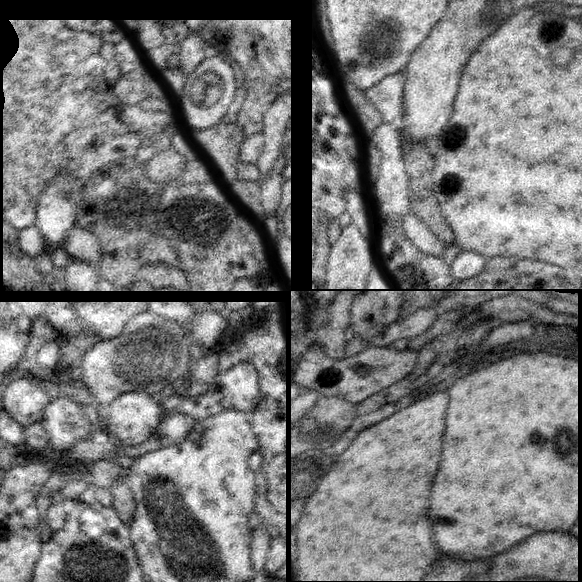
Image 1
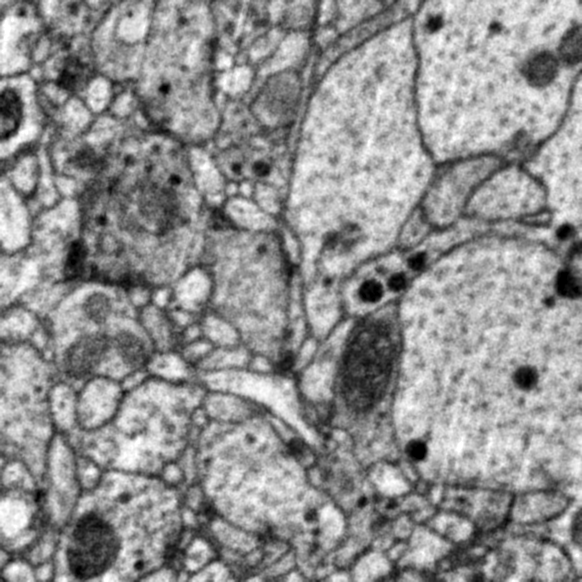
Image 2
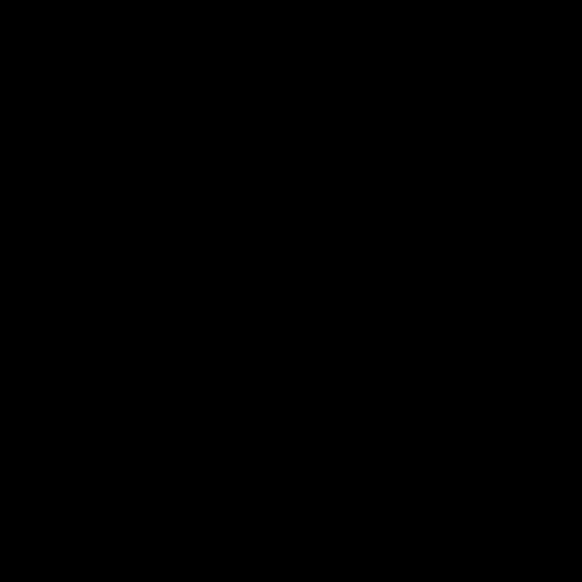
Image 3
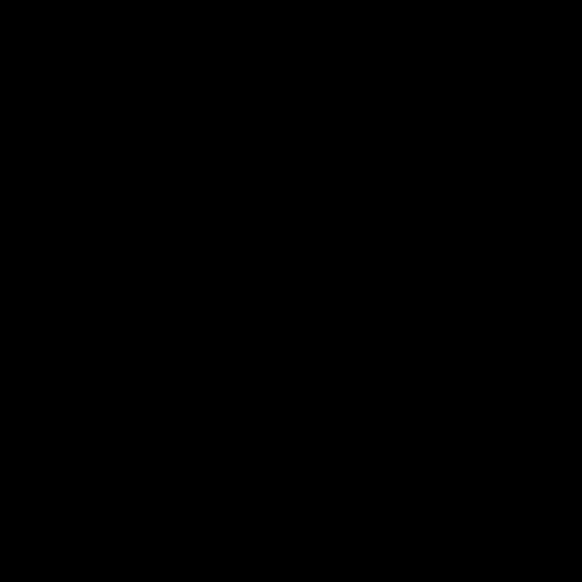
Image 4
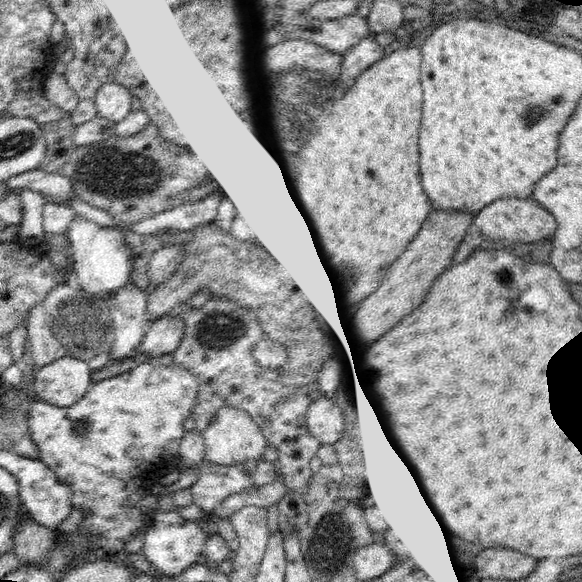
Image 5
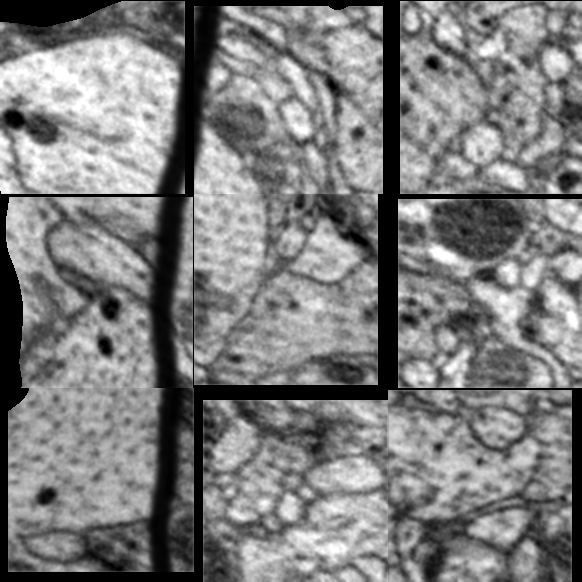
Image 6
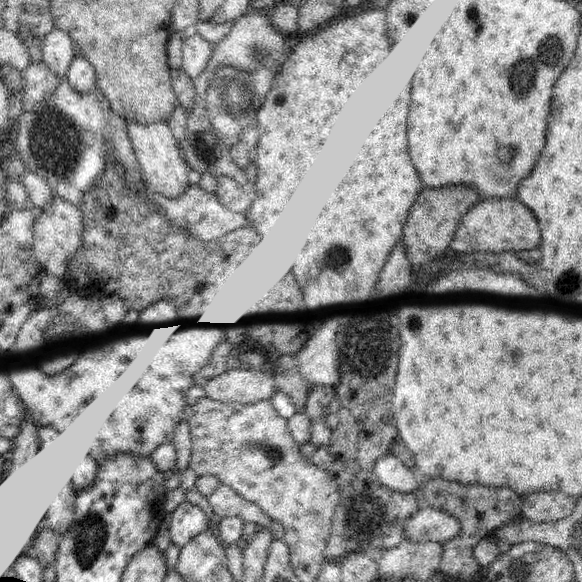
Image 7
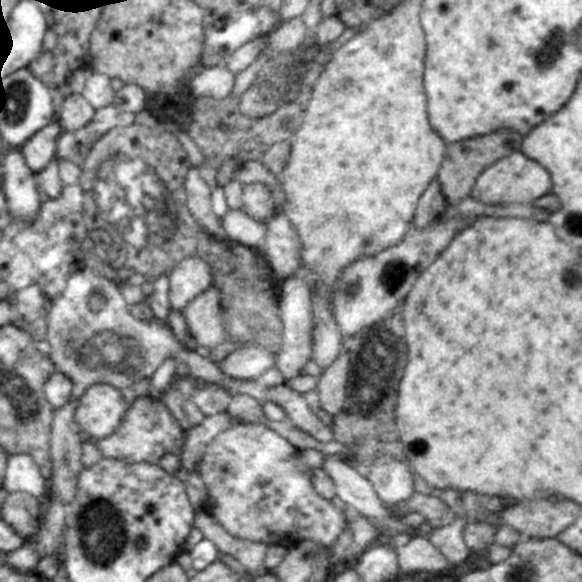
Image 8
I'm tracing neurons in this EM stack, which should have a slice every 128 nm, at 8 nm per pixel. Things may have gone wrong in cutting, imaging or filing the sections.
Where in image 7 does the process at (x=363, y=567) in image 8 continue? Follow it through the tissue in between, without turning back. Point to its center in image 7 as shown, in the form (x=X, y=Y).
(x=360, y=568)

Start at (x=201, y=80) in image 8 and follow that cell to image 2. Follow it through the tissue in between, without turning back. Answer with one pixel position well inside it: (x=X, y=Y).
(x=237, y=82)

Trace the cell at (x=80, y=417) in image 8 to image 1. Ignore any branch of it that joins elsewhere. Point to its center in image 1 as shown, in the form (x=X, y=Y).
(x=133, y=419)

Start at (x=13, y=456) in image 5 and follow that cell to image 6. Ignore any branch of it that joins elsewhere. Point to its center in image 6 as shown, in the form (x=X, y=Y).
(x=503, y=528)

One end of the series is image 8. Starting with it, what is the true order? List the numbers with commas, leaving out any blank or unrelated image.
8, 2, 7, 6, 5, 1

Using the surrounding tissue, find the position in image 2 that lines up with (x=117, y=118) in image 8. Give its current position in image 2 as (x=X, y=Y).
(x=117, y=119)

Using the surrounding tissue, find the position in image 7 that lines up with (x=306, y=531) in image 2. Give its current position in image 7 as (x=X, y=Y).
(x=294, y=506)

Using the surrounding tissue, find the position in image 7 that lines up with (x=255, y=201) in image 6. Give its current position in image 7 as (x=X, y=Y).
(x=263, y=145)

